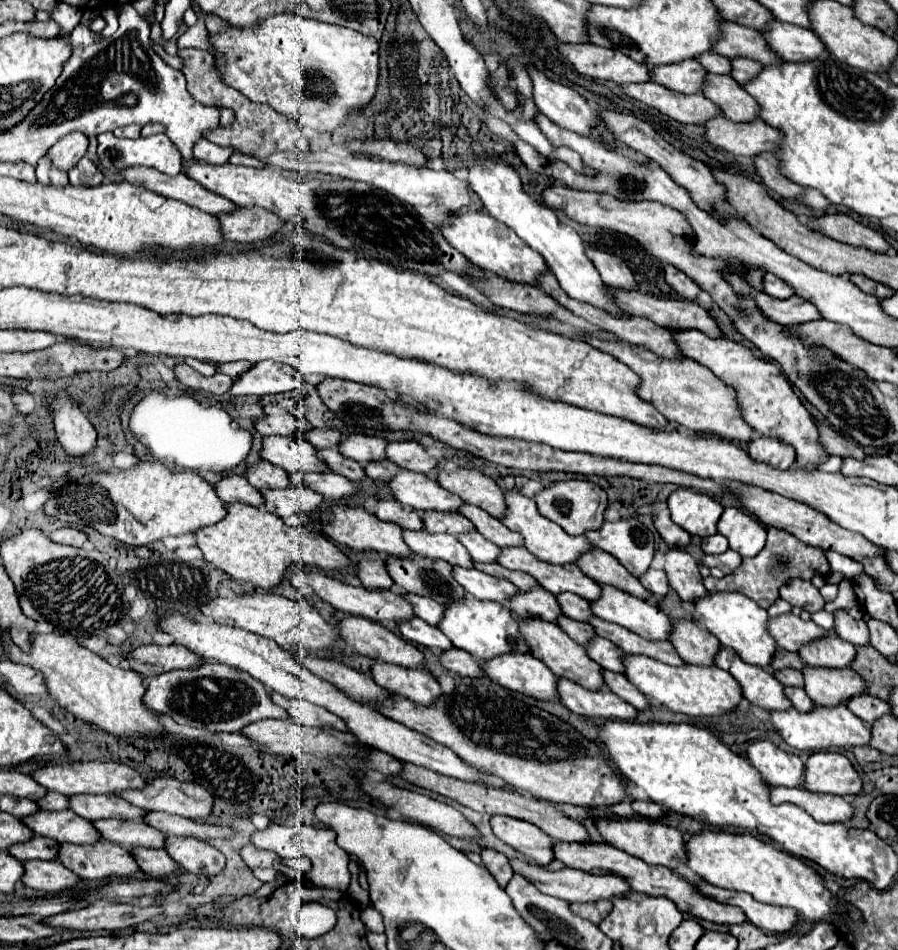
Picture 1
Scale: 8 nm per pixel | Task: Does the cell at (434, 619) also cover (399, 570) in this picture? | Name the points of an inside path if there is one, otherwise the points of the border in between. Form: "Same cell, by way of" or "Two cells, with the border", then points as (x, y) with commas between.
Two cells, with the border (404, 594), (413, 593), (414, 595), (421, 595), (422, 597), (430, 597), (430, 599), (437, 601), (440, 605), (442, 605), (442, 607), (445, 608)

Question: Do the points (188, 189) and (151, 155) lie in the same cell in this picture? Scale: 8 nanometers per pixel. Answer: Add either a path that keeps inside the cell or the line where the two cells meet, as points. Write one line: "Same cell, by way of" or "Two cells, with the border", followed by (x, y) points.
Two cells, with the border (120, 171), (123, 170), (123, 168), (149, 167), (157, 169), (158, 171), (160, 171), (160, 173), (165, 173), (169, 176), (176, 176), (183, 172)

